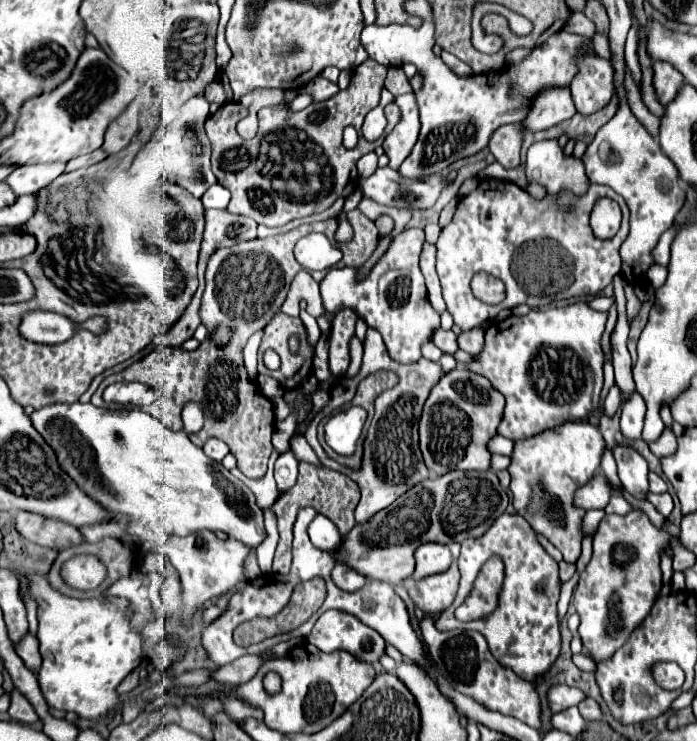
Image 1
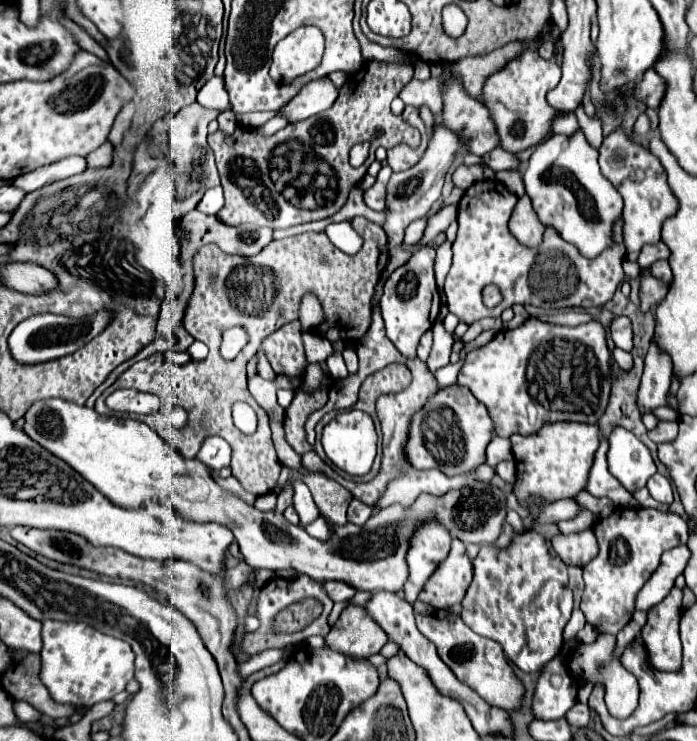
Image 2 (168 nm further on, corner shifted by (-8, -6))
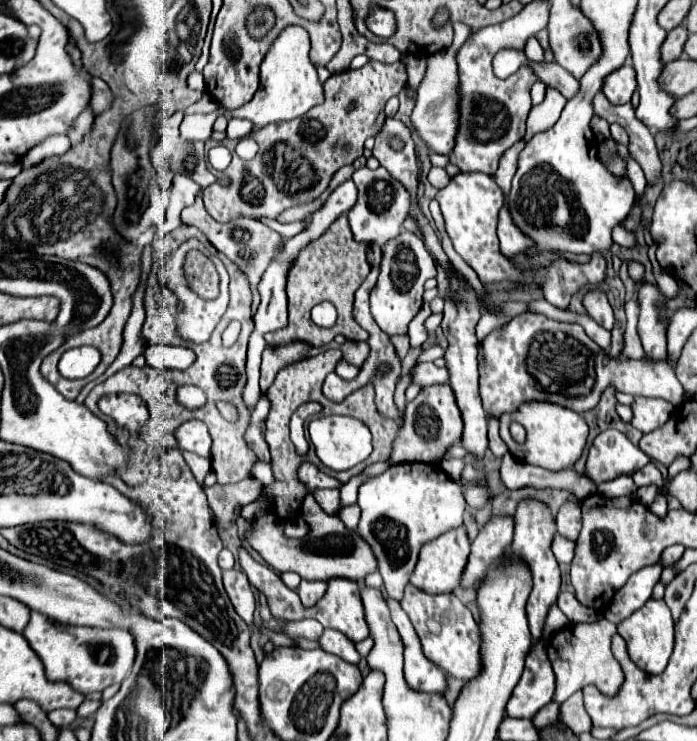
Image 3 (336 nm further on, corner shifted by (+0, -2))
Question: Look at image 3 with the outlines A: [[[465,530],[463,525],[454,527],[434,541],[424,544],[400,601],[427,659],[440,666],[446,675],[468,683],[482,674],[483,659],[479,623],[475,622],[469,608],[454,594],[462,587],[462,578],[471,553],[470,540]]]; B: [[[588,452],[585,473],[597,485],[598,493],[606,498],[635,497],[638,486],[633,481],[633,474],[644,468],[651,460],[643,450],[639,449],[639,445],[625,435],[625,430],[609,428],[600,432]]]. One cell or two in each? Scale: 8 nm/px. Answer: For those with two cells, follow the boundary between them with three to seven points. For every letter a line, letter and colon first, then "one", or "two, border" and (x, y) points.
A: two, border (409, 583), (431, 594), (453, 593)
B: two, border (632, 477), (624, 474), (597, 485)

